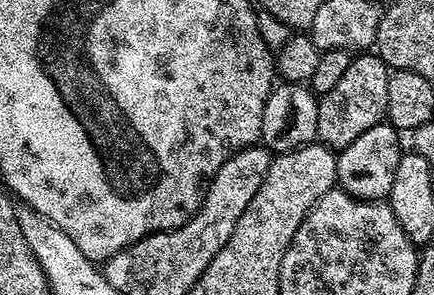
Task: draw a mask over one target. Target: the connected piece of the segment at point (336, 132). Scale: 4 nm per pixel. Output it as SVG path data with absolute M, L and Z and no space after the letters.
M365 51L350 60L346 73L339 78L339 83L331 87L331 91L320 94L319 131L317 141L328 145L334 151L345 149L359 135L371 127L382 124L386 120L387 83L389 82L390 66L385 64L376 52Z

